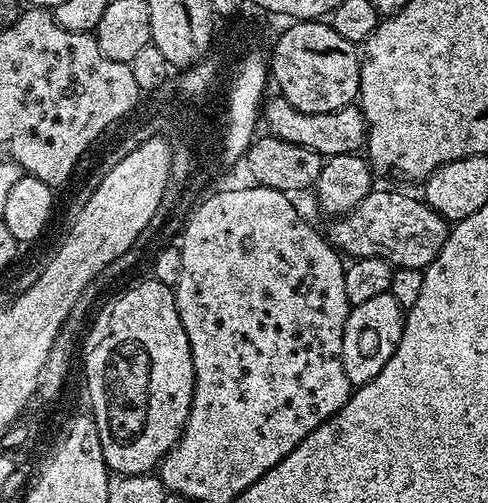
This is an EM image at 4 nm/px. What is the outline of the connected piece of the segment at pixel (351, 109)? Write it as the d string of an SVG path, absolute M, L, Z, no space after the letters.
M273 96L273 99L269 98L264 103L261 114L270 135L279 137L283 141L309 146L325 158L353 154L366 145L367 120L364 118L362 109L355 104L347 104L341 110L305 114L293 107L287 99Z

